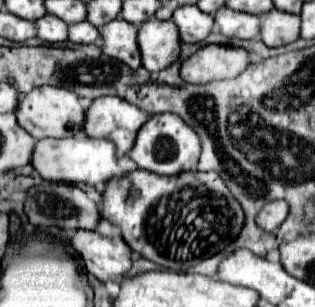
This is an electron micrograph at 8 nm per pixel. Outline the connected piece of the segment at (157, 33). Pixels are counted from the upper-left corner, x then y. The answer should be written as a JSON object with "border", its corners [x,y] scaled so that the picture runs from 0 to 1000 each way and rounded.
{"border":[[[473,65],[441,85],[435,117],[454,215],[473,235],[511,235],[568,195],[575,176],[575,124],[562,111],[562,85],[511,65]]]}

